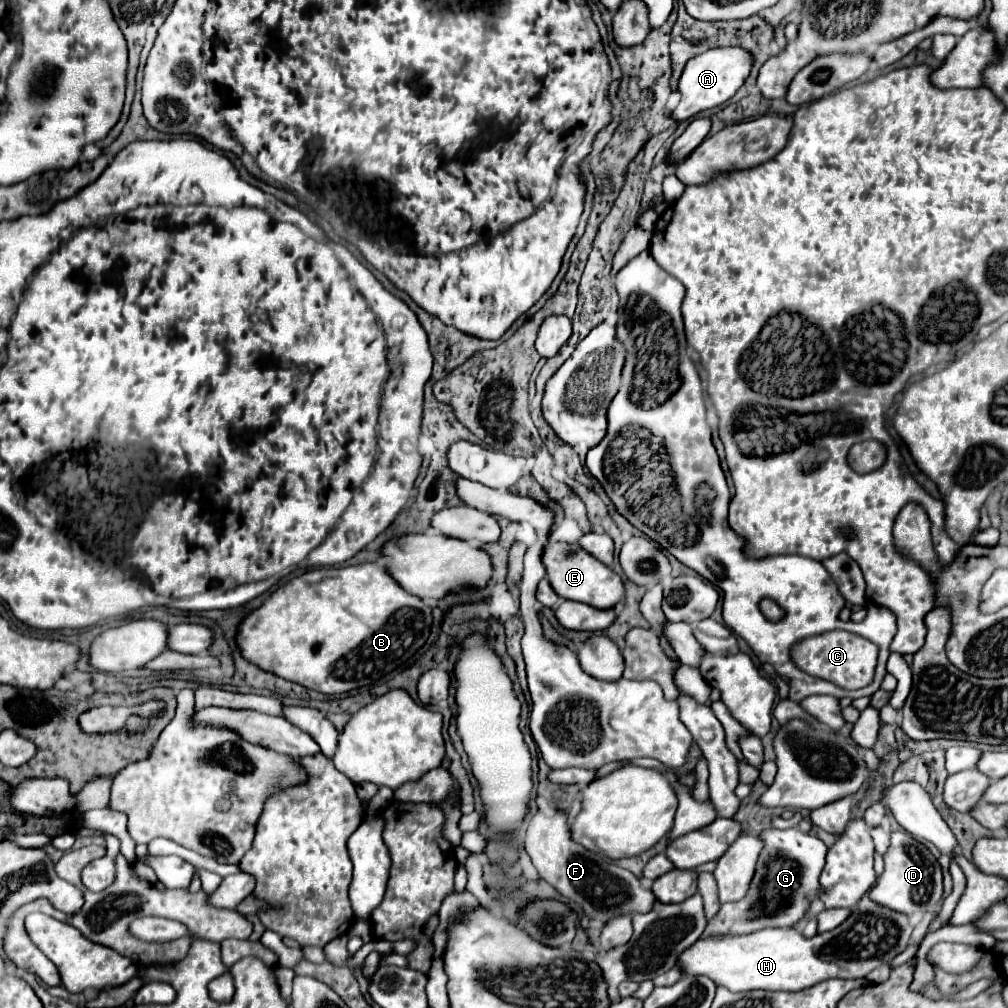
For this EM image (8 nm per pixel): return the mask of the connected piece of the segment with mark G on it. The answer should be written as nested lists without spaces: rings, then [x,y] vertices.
[[[766,828],[758,836],[764,842],[764,850],[760,852],[760,858],[756,862],[756,872],[750,882],[748,894],[738,902],[722,904],[718,914],[708,920],[702,938],[706,938],[708,934],[752,934],[764,928],[794,926],[806,916],[812,902],[818,900],[818,878],[828,850],[826,844],[820,838],[804,834],[796,828]]]

